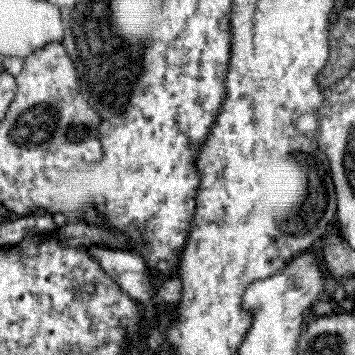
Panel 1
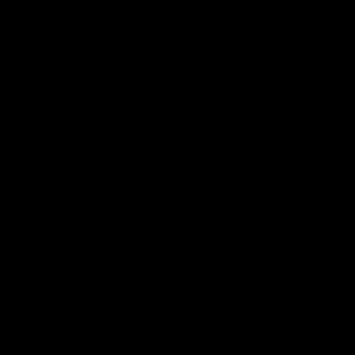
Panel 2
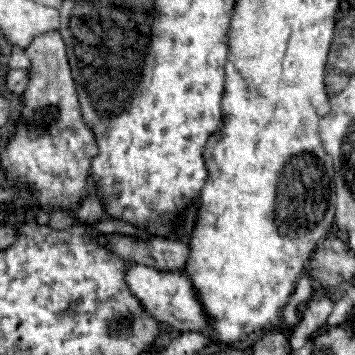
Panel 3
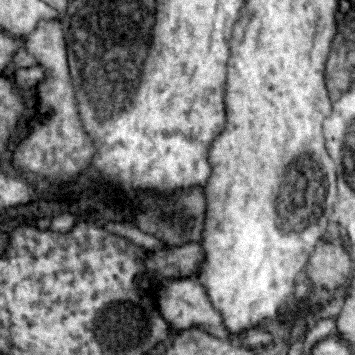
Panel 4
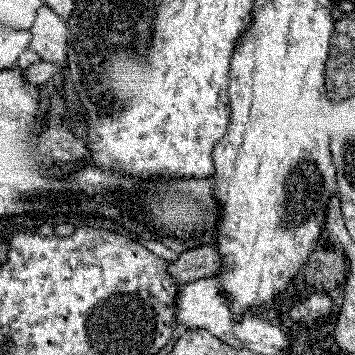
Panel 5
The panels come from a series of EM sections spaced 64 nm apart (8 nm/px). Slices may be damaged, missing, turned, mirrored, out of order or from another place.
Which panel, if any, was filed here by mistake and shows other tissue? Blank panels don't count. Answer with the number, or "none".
none

